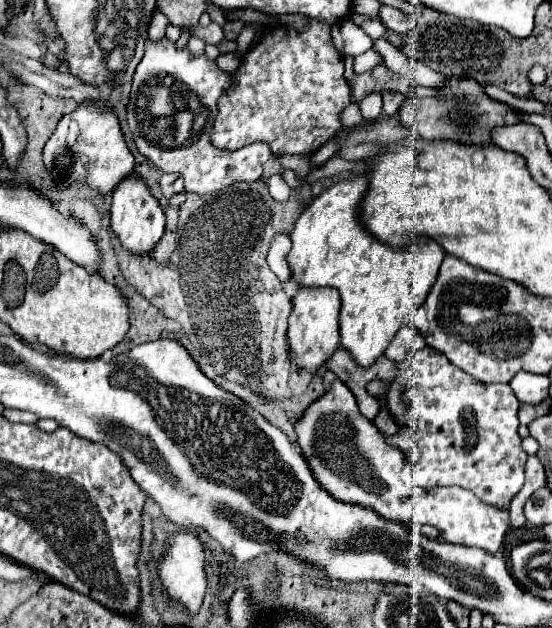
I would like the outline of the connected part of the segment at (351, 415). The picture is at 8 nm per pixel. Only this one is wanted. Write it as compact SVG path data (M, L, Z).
M334 380L330 390L304 410L294 424L294 432L314 480L334 500L372 508L386 520L398 520L414 530L424 524L436 526L442 530L442 540L450 544L478 546L492 554L500 548L502 536L510 526L508 510L482 504L482 500L462 488L422 490L406 486L402 482L406 456L386 444L384 434L360 414L354 394L340 380Z

